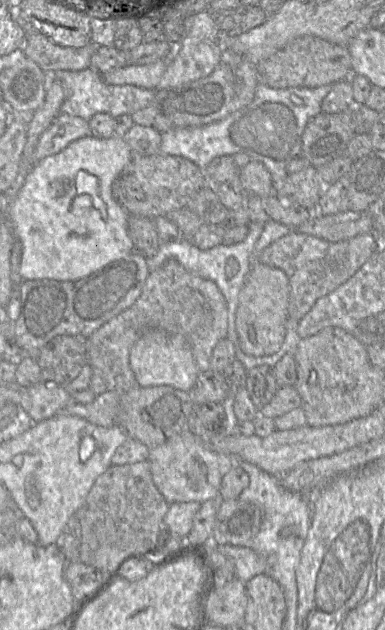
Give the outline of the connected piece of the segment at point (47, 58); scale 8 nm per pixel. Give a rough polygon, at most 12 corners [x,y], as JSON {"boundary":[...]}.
{"boundary":[[23,23],[22,54],[48,74],[90,68],[101,47],[60,46]]}

